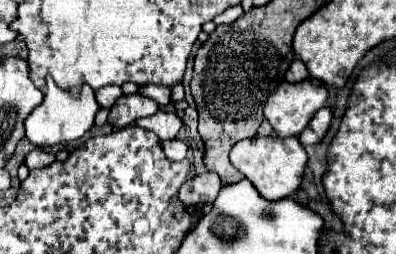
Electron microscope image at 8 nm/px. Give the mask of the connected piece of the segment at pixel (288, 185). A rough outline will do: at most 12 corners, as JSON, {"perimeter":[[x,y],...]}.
{"perimeter":[[253,137],[231,163],[261,197],[301,189],[307,153],[297,137]]}

